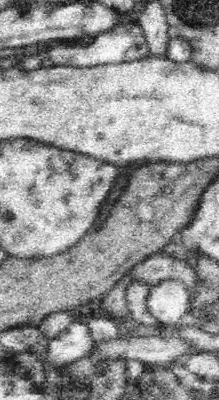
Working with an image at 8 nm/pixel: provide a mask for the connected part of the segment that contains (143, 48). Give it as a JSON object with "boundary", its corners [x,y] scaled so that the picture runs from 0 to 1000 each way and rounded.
{"boundary":[[[603,55],[598,63],[543,60],[543,65],[511,75],[452,85],[443,93],[425,95],[420,105],[402,113],[269,113],[219,123],[205,138],[242,153],[247,165],[384,170],[479,163],[484,158],[626,153],[630,148],[653,148],[671,140],[680,135],[676,125],[680,120],[667,110],[667,98],[658,95],[644,65],[621,55]]]}

